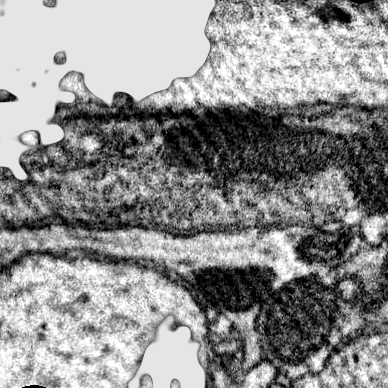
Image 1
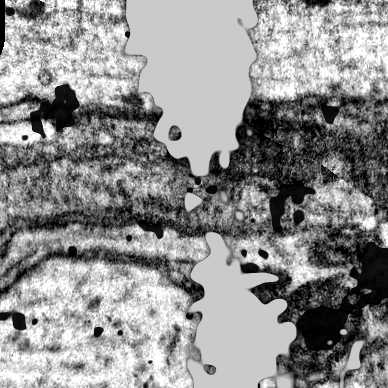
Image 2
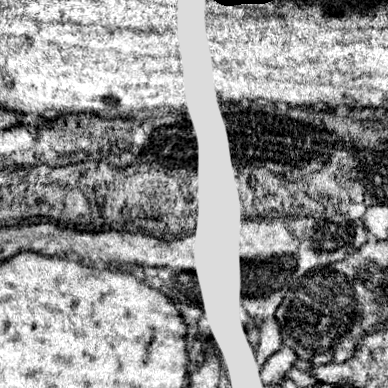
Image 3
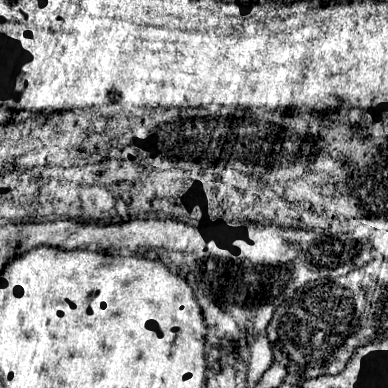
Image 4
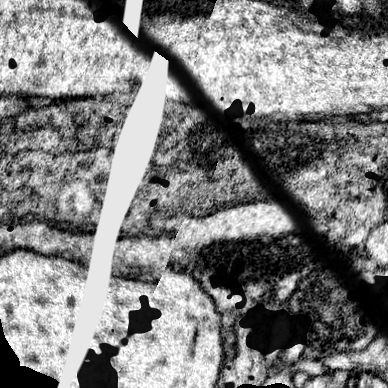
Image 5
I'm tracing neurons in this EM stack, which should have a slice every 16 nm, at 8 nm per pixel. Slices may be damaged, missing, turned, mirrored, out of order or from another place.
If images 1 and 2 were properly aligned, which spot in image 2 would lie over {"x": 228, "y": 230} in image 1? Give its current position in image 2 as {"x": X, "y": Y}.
{"x": 234, "y": 233}

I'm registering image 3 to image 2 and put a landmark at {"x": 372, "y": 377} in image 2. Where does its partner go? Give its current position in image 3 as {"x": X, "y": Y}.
{"x": 374, "y": 360}

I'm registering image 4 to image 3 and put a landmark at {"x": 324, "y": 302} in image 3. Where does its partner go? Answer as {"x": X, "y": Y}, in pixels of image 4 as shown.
{"x": 320, "y": 315}

